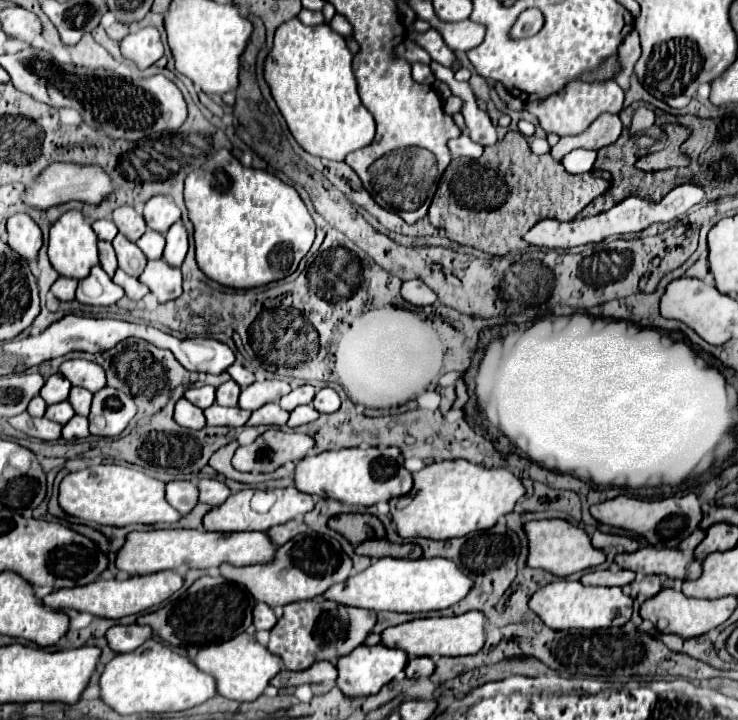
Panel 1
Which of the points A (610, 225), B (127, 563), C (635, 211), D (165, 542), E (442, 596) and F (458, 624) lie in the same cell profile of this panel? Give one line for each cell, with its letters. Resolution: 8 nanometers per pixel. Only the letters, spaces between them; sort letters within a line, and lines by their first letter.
A C
B D
E
F

